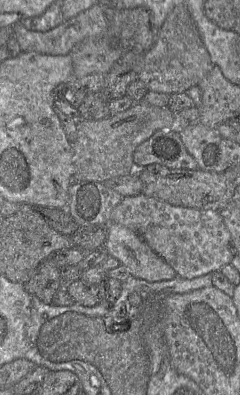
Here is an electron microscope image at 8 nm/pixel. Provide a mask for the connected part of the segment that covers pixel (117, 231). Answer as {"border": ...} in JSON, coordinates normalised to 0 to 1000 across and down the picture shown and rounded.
{"border":[[[471,562],[446,570],[446,605],[438,630],[450,648],[488,656],[521,673],[554,701],[621,714],[713,709],[738,701],[729,684],[554,582]]]}

